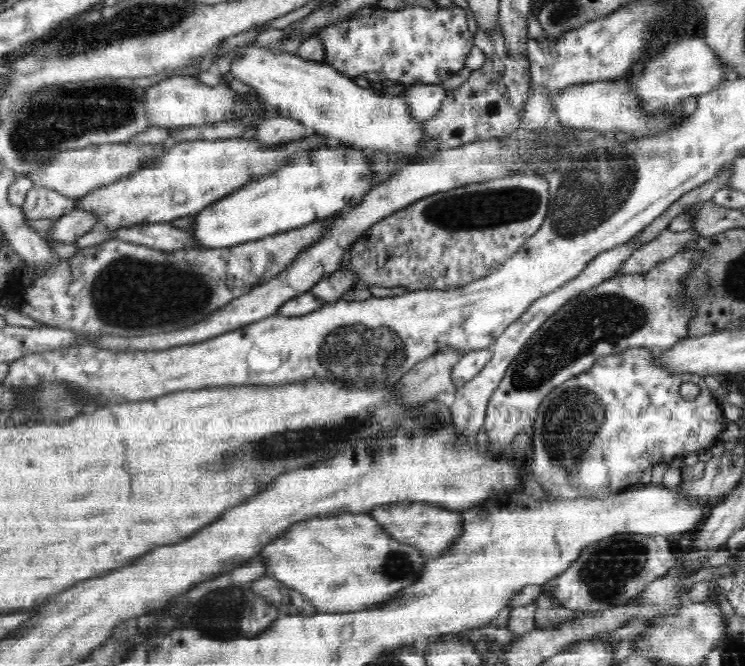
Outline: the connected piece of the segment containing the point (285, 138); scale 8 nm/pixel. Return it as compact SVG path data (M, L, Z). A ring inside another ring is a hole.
M270 117L256 132L256 141L266 146L282 146L288 142L300 141L309 135L309 131L297 121L287 117Z

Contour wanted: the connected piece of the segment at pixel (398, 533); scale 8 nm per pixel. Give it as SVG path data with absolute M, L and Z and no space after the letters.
M400 501L376 505L370 510L376 522L394 540L415 547L425 560L442 557L448 551L449 545L458 540L463 530L463 520L459 511L438 508L436 505L416 501Z

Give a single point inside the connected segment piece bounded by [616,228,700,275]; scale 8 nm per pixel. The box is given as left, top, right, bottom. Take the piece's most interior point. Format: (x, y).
(667, 243)

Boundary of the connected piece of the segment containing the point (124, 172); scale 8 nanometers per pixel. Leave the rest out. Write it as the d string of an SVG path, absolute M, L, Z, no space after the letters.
M114 143L98 144L78 149L75 151L63 152L42 170L32 171L28 177L34 188L44 186L47 189L56 191L60 195L76 200L78 197L85 196L93 189L112 184L121 177L125 177L136 170L148 168L152 165L167 149L164 143L160 144L141 144L134 143Z

